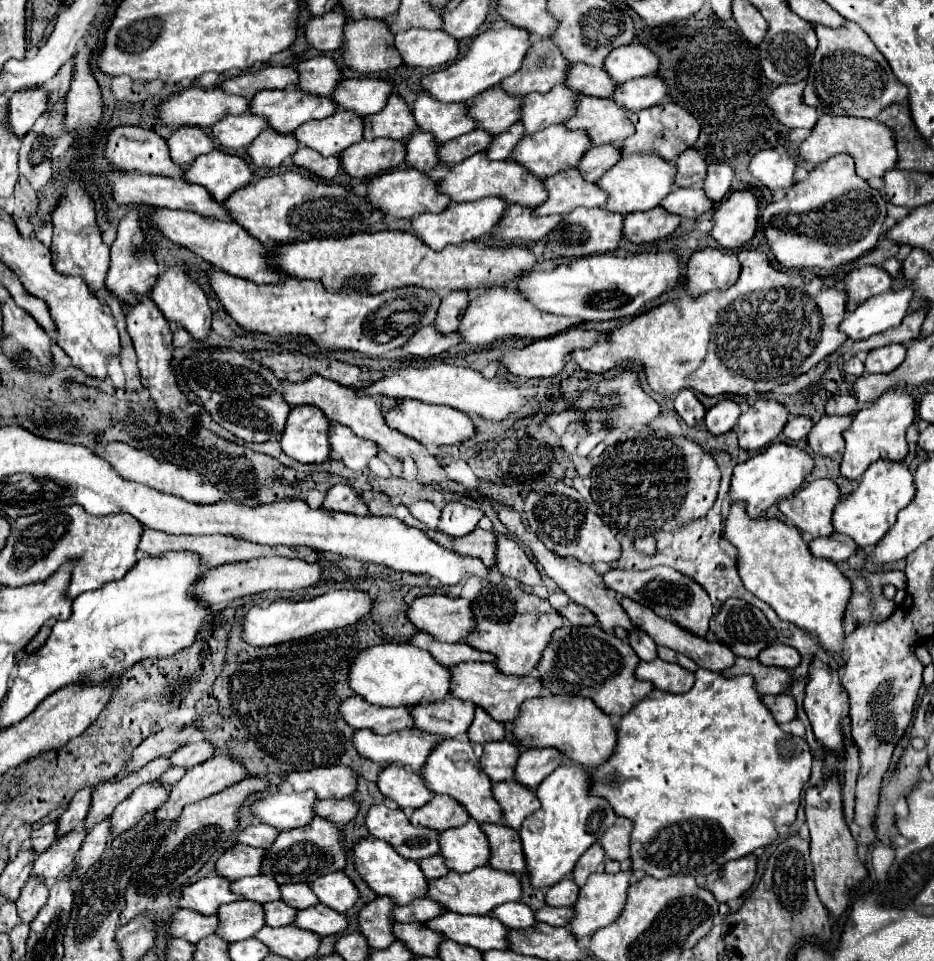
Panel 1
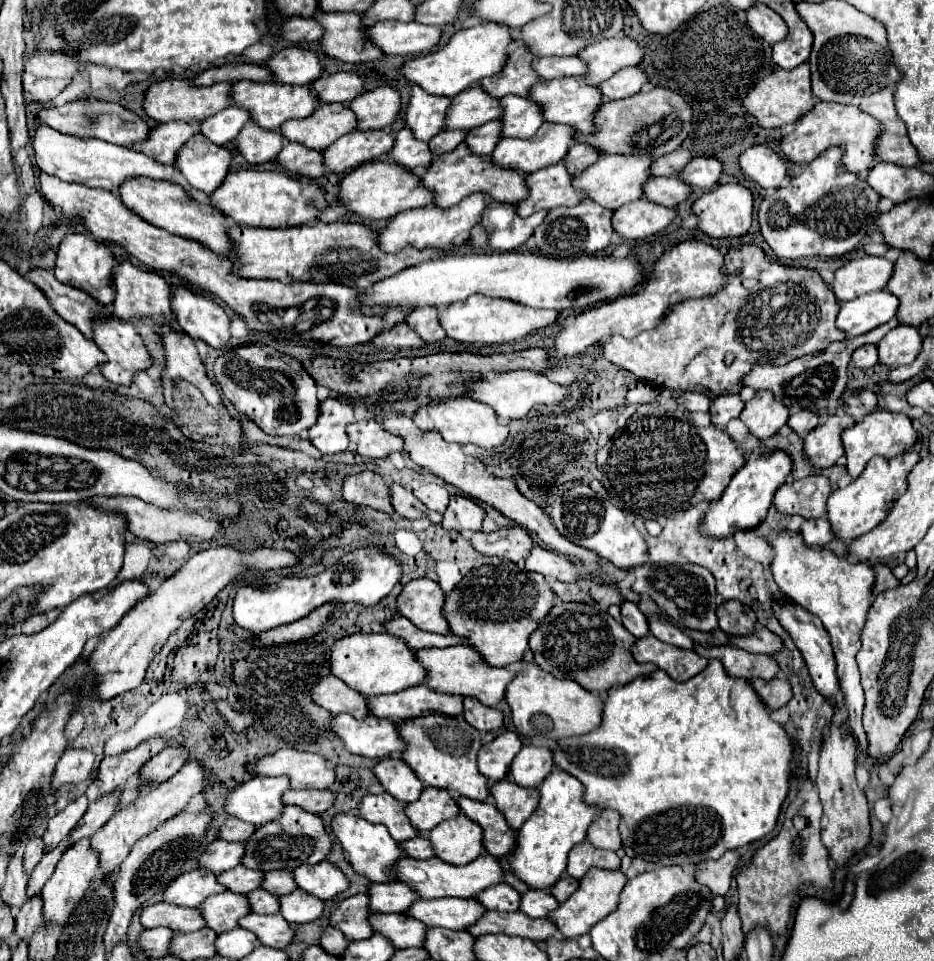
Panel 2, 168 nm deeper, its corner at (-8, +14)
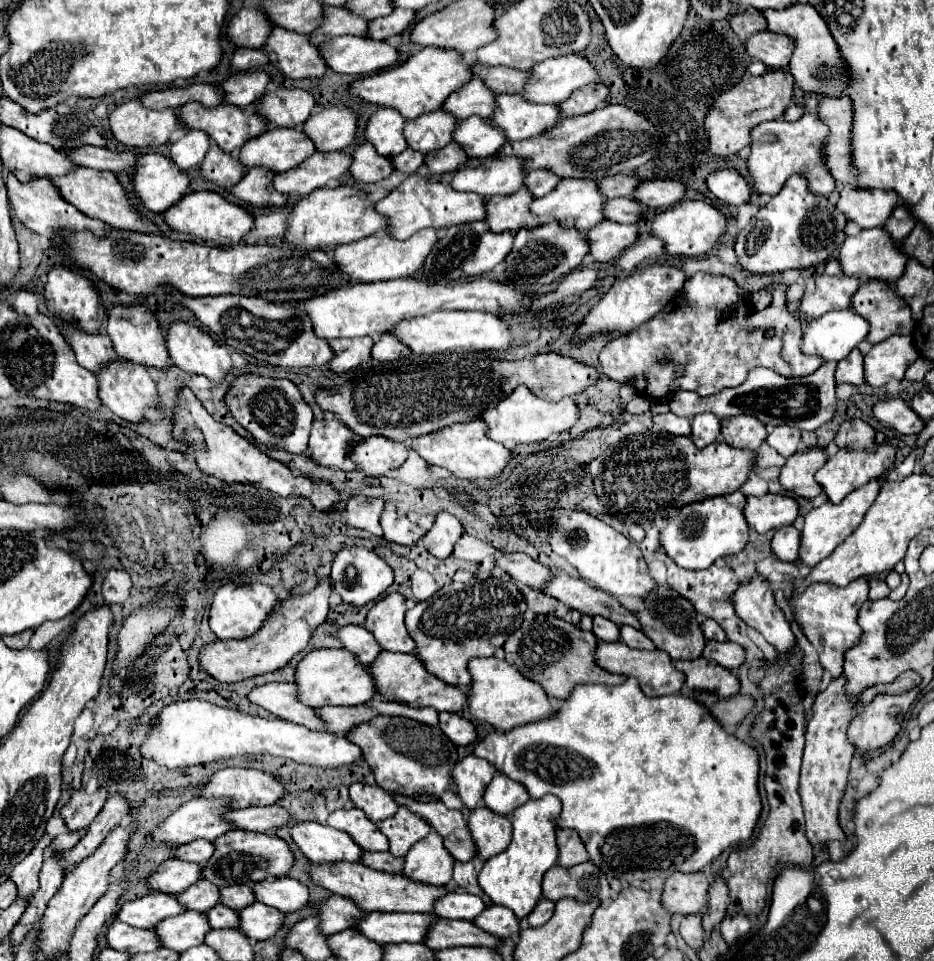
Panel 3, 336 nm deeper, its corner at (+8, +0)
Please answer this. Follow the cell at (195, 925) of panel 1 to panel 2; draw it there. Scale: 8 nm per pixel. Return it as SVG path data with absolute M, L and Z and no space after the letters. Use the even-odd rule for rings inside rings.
M158 902L158 904L142 908L140 924L144 928L164 926L164 928L170 928L176 932L194 932L194 930L204 928L204 920L200 916L200 910L172 906L166 902Z

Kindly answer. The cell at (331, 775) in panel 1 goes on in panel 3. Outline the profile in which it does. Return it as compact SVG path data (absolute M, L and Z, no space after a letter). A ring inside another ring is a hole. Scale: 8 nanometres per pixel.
M224 768L220 772L216 772L204 786L204 796L206 798L214 798L214 796L228 796L232 798L232 808L246 808L246 806L270 806L270 804L278 804L282 800L282 796L286 794L284 782L264 770L256 770L256 768Z

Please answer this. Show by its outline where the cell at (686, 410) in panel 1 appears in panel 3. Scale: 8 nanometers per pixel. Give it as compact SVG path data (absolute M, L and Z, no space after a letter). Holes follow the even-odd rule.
M672 412L668 414L656 414L654 416L654 424L666 432L672 432L676 436L688 436L690 434L690 420L676 416Z

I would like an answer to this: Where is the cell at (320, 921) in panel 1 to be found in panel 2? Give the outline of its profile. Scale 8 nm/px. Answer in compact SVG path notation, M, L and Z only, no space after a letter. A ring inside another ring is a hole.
M294 890L292 894L280 896L280 914L288 918L290 924L306 924L316 920L324 910L324 900L306 894L304 890Z

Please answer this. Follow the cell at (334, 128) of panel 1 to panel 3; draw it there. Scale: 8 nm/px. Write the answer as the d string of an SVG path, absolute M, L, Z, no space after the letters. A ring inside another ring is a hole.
M272 128L264 136L256 136L240 150L240 162L248 168L266 166L274 172L284 172L316 152L314 142L302 128Z

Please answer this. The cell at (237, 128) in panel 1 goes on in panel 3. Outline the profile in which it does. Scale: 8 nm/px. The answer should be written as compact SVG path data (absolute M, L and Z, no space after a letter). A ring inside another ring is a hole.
M188 130L178 142L172 144L172 160L182 168L190 170L198 166L210 148L210 136L202 130Z

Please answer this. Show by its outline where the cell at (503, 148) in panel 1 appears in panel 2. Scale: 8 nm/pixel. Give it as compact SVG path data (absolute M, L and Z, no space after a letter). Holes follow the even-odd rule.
M492 120L492 122L486 122L486 124L470 130L466 134L464 142L472 154L490 156L500 138L502 138L502 124L498 120Z

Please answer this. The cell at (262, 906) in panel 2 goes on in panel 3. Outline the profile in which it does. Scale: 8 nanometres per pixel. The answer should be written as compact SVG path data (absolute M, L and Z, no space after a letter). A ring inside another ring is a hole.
M218 904L216 908L212 908L212 912L208 912L208 920L212 928L238 928L240 926L238 910L232 910L224 904Z

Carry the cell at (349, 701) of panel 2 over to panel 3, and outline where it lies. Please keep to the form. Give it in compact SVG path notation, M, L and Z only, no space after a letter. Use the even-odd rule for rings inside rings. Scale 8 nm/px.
M264 684L260 688L254 688L248 698L278 718L302 724L312 730L324 730L324 720L316 714L316 710L298 700L296 684Z

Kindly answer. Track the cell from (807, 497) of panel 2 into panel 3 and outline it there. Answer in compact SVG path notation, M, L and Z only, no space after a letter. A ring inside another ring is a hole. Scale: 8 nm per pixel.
M766 494L762 498L748 496L746 508L744 508L744 516L748 524L758 534L766 534L768 530L790 526L794 524L798 514L800 514L800 508L794 498L776 496L776 494Z

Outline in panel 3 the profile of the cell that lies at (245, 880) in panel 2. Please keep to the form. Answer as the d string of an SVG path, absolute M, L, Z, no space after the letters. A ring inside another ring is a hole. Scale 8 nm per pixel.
M204 878L178 896L180 900L184 900L184 904L188 904L188 910L198 910L198 912L208 912L210 908L220 904L220 890Z

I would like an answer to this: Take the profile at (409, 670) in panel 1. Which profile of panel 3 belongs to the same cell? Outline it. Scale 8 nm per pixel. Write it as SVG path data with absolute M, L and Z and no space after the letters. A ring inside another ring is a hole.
M320 648L320 650L314 650L312 654L306 654L296 668L296 684L300 692L300 702L312 708L358 706L358 704L370 702L378 692L376 680L370 674L370 668L364 666L352 652L344 648L338 648L338 650Z

